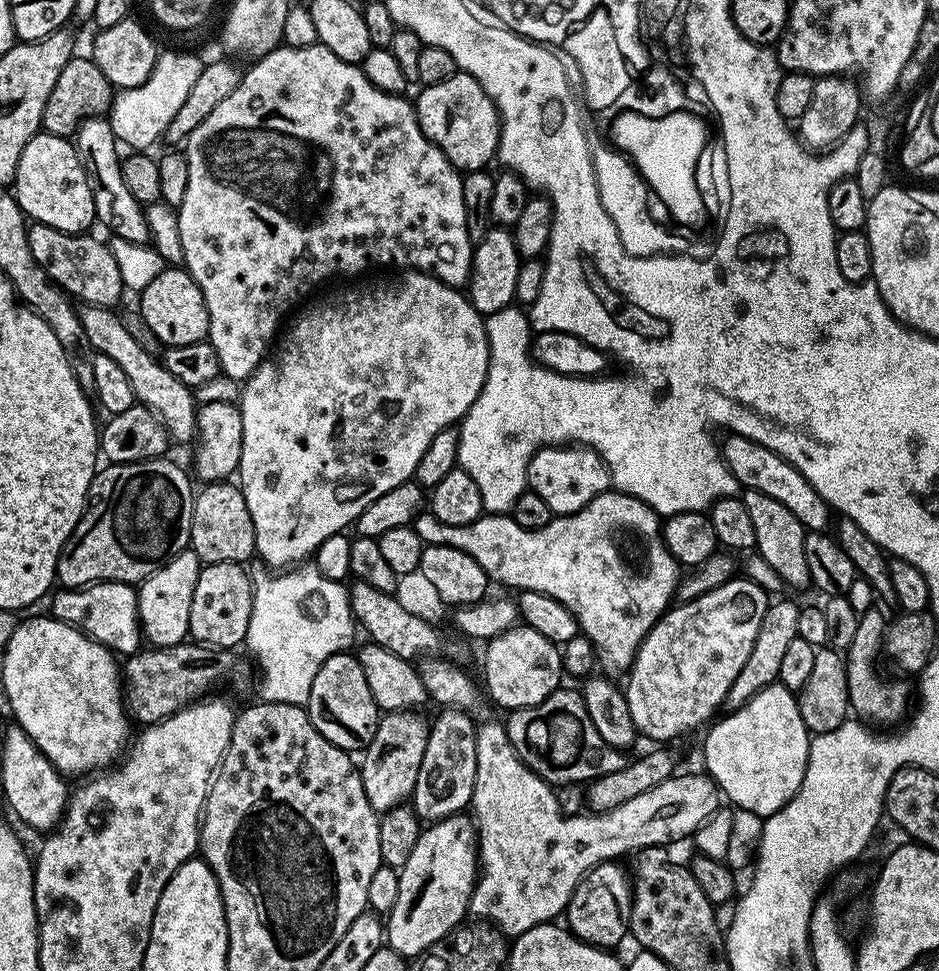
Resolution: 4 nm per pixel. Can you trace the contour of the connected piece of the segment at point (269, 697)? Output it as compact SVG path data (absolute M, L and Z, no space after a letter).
M301 562L291 570L276 571L267 566L259 567L256 569L253 567L250 572L252 578L252 609L250 610L250 626L248 627L248 639L246 641L246 648L252 651L253 657L251 656L251 659L258 669L259 699L270 704L300 704L301 702L307 702L310 698L310 686L314 686L314 677L317 676L318 670L322 670L326 658L330 658L336 652L348 652L351 649L352 639L355 638L356 632L358 636L358 625L353 617L350 598L348 597L349 589L341 581L322 576L319 570L316 569L315 563L312 562Z

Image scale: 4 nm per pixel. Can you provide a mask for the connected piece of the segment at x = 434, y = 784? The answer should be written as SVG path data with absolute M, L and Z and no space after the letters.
M441 707L436 721L431 721L426 742L426 754L422 754L422 766L418 770L418 782L410 797L410 805L421 821L435 822L447 816L463 813L471 805L474 794L474 774L478 770L476 757L477 721L472 721L463 708Z

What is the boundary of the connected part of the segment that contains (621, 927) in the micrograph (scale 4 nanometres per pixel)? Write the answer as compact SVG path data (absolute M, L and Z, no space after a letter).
M620 862L594 866L578 882L566 909L566 927L573 936L595 948L616 950L629 935L628 916L632 913L632 882Z

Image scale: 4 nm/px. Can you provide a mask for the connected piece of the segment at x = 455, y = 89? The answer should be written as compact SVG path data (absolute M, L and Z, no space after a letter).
M459 70L446 78L446 82L425 84L419 90L414 96L414 107L422 134L426 134L429 142L438 146L461 173L487 169L500 147L500 112L490 94L482 90L469 72Z

